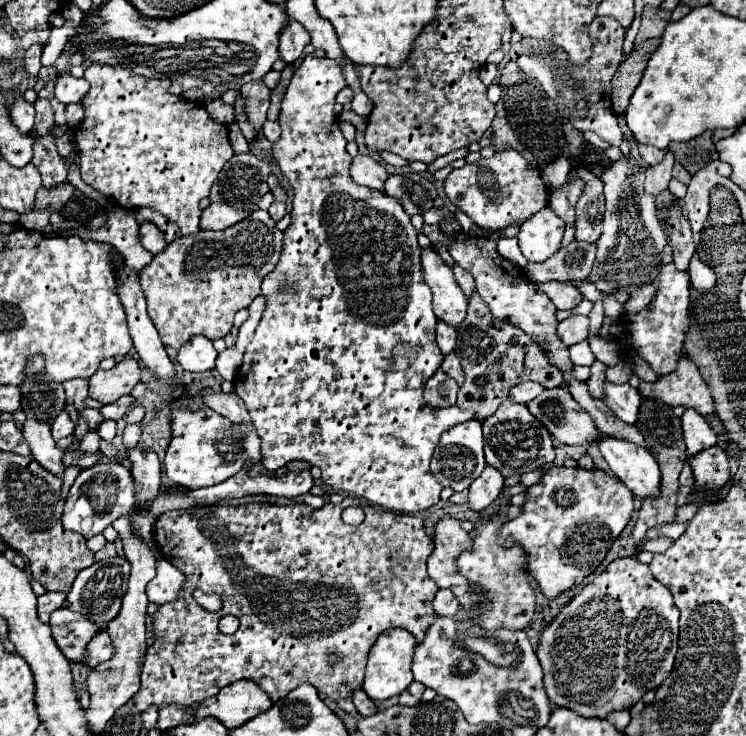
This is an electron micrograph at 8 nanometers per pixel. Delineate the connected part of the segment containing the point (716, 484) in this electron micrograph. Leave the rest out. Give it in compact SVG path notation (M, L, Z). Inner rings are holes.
M712 446L698 452L696 456L690 456L688 464L694 472L696 489L699 492L709 493L711 496L722 494L722 488L730 478L730 470L728 470L728 456L720 446Z

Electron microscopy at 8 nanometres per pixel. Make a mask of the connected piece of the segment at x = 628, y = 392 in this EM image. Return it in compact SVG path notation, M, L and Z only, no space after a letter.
M604 382L604 398L602 402L624 422L634 424L638 416L638 404L640 404L640 394L636 388L632 388L628 382L624 384L614 384L614 382Z

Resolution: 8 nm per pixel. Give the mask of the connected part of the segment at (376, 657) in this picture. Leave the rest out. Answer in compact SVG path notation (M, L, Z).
M394 628L394 630L386 630L382 632L376 642L370 648L368 654L368 668L366 668L366 678L364 678L364 692L372 698L372 700L386 700L390 696L396 696L400 692L404 692L412 678L412 654L414 654L414 644L416 638L406 632L404 628Z

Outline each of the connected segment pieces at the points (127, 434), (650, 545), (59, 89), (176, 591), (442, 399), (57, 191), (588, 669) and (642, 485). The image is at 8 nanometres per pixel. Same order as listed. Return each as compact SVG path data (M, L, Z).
M132 424L132 426L126 426L124 430L124 436L122 436L122 444L126 450L130 450L132 446L136 446L140 442L140 426L138 424Z
M660 537L655 540L648 540L641 544L642 550L649 551L651 553L662 553L665 552L672 544L673 540L668 537Z
M64 74L58 78L56 82L56 98L62 102L62 104L72 104L72 102L78 102L82 100L90 90L90 84L84 80L84 78L74 78L72 74Z
M158 560L156 568L158 568L158 574L146 586L148 600L158 606L178 600L180 592L184 590L186 576L180 572L180 568L172 566L168 560Z
M436 370L424 386L424 400L432 408L450 408L456 404L458 384L444 370Z
M66 180L60 184L60 188L42 188L36 196L36 204L34 204L34 210L42 210L42 208L48 208L48 210L62 210L64 204L68 200L72 200L74 196L78 194L78 190Z
M624 556L624 558L612 560L602 574L598 574L598 576L596 576L590 584L586 584L568 604L564 604L564 606L558 610L558 614L554 616L554 620L552 620L552 622L542 630L542 634L540 634L540 644L538 644L538 652L536 652L536 654L538 654L538 660L540 660L540 664L542 664L544 690L546 690L548 698L550 698L550 702L556 704L556 706L570 708L570 710L574 710L576 714L588 716L588 718L590 718L590 716L594 716L594 718L606 718L606 716L612 714L612 712L630 710L638 700L642 700L642 696L644 696L648 690L656 690L656 688L668 678L668 674L670 674L670 670L672 670L672 664L674 664L676 648L678 648L678 614L680 614L680 612L678 612L678 608L676 608L676 604L674 604L674 598L672 598L670 590L652 576L648 564L642 564L642 562L638 562L636 558L632 558L632 556Z
M602 436L598 446L612 474L618 476L634 496L648 498L658 494L660 468L652 452L616 436Z

